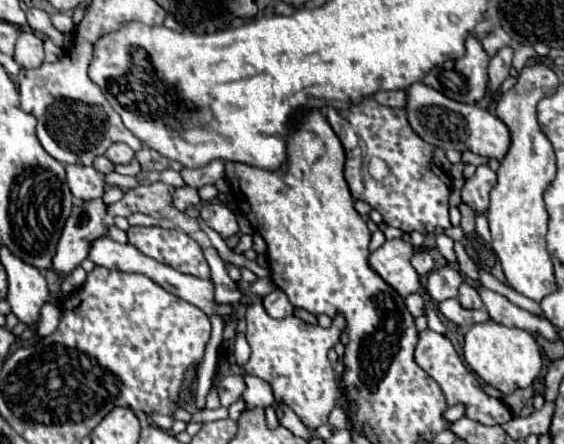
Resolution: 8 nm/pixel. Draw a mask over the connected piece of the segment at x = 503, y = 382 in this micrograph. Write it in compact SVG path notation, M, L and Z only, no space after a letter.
M496 321L478 323L466 333L464 359L482 381L502 395L510 395L520 387L530 387L542 369L542 351L536 339L524 329L510 329Z

